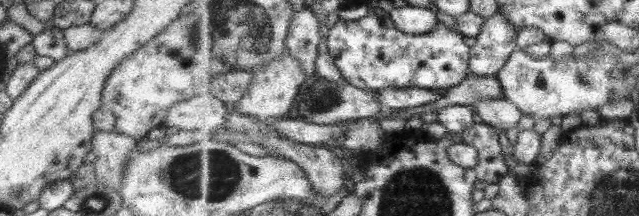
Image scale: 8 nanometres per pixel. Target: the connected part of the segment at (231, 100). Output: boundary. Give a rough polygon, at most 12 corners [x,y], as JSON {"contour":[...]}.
{"contour":[[253,71],[212,79],[210,94],[235,104],[249,91]]}

